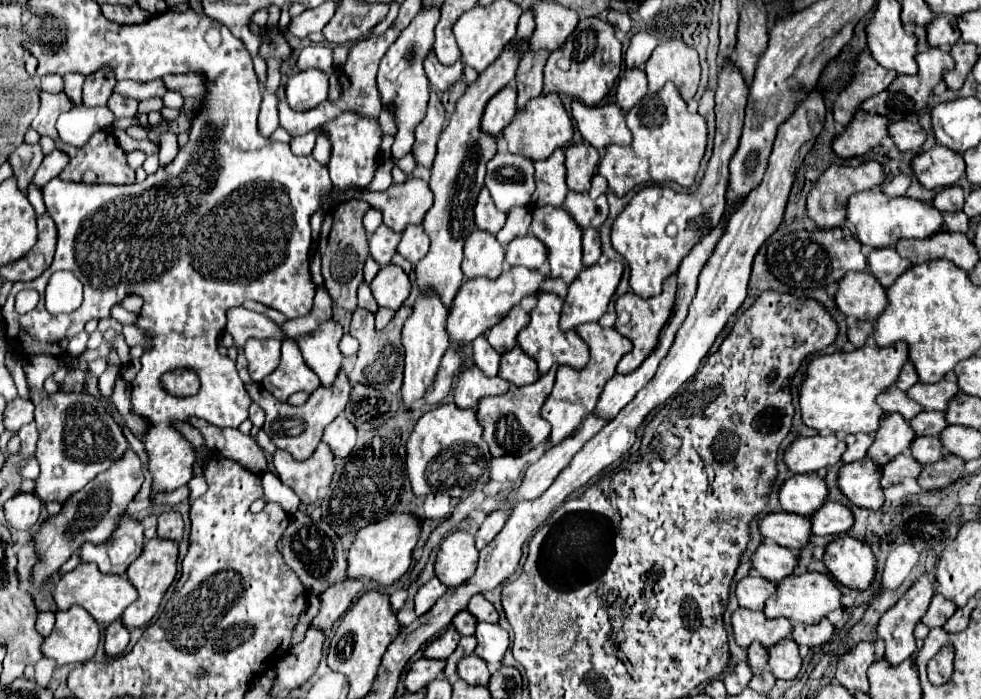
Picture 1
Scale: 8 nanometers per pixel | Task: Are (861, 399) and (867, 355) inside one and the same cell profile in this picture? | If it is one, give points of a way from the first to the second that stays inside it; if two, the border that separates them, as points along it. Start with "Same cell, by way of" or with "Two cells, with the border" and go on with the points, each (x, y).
Same cell, by way of (871, 378)

